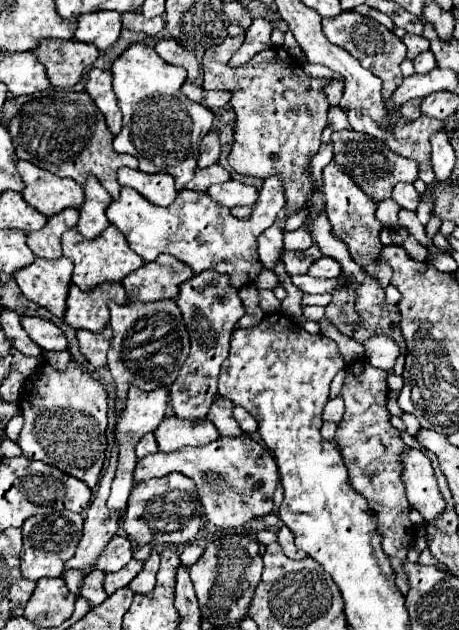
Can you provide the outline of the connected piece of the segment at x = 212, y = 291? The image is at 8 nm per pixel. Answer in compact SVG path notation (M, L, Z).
M200 272L194 274L188 284L180 284L180 296L176 304L182 312L184 324L190 334L190 354L180 368L178 378L170 386L170 402L172 410L180 418L206 418L214 396L216 396L216 380L224 358L228 356L230 336L244 316L244 306L238 296L238 290L228 284L228 276L216 272Z

